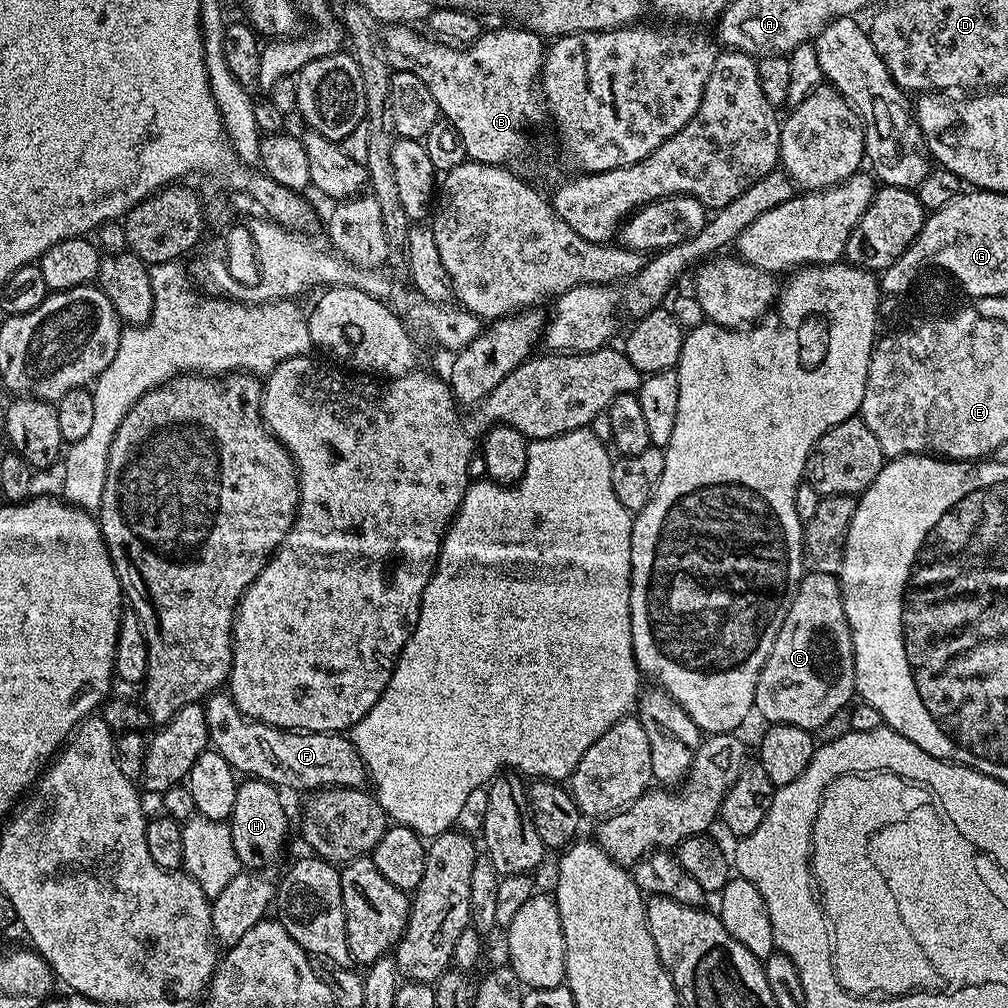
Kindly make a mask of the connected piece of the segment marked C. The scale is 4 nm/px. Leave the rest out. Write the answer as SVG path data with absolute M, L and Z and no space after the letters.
M808 572L800 580L770 658L758 674L755 711L769 725L789 724L817 730L840 711L843 713L856 695L856 656L852 652L852 628L846 618L840 581L830 574Z

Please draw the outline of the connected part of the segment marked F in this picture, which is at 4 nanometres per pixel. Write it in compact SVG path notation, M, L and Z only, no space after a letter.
M227 691L213 692L203 701L206 714L206 726L208 727L208 743L237 773L253 780L265 780L276 785L281 790L293 788L296 792L311 793L313 790L323 789L325 786L338 788L357 788L365 783L366 765L364 759L358 754L358 750L352 745L347 735L338 732L306 732L291 728L275 728L269 724L263 724L250 719L232 701Z

